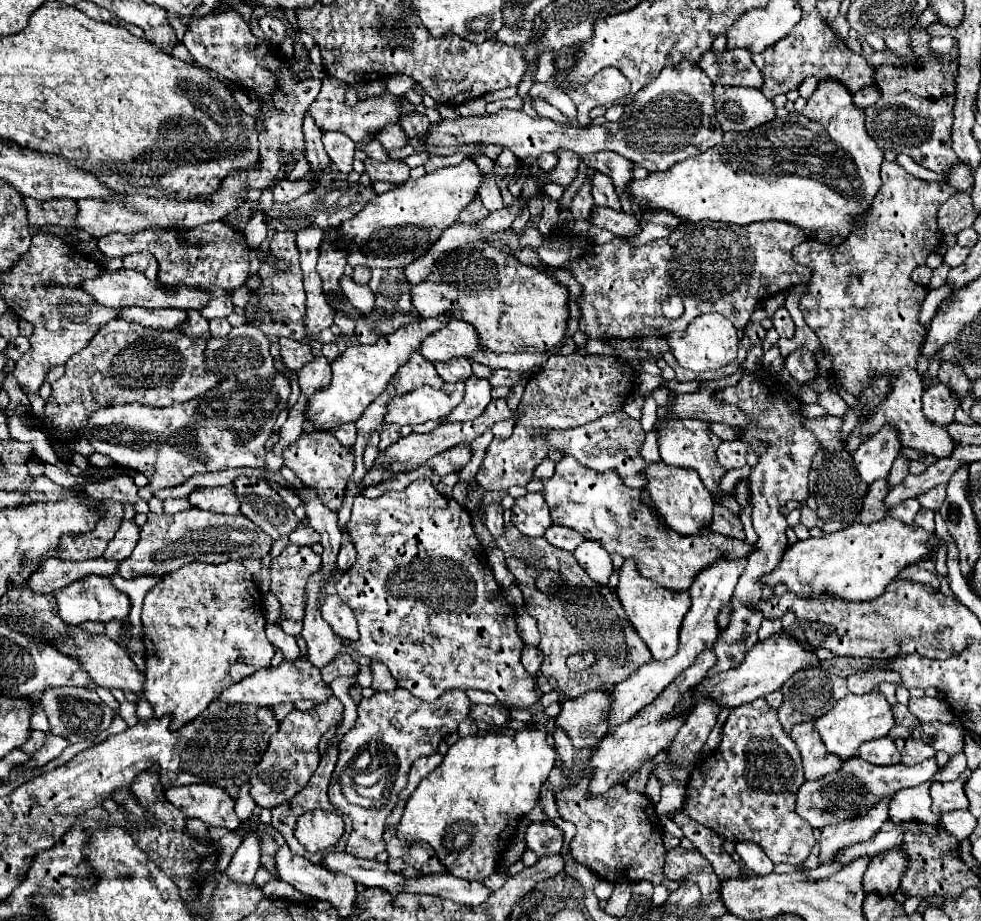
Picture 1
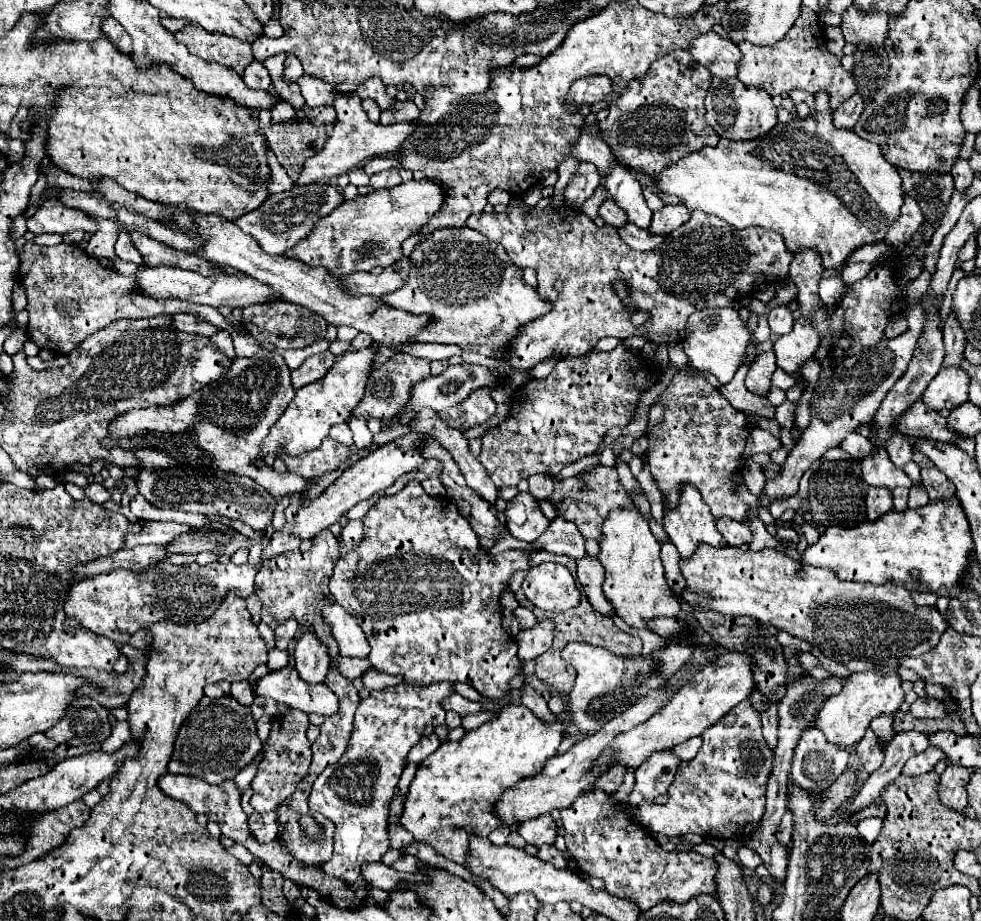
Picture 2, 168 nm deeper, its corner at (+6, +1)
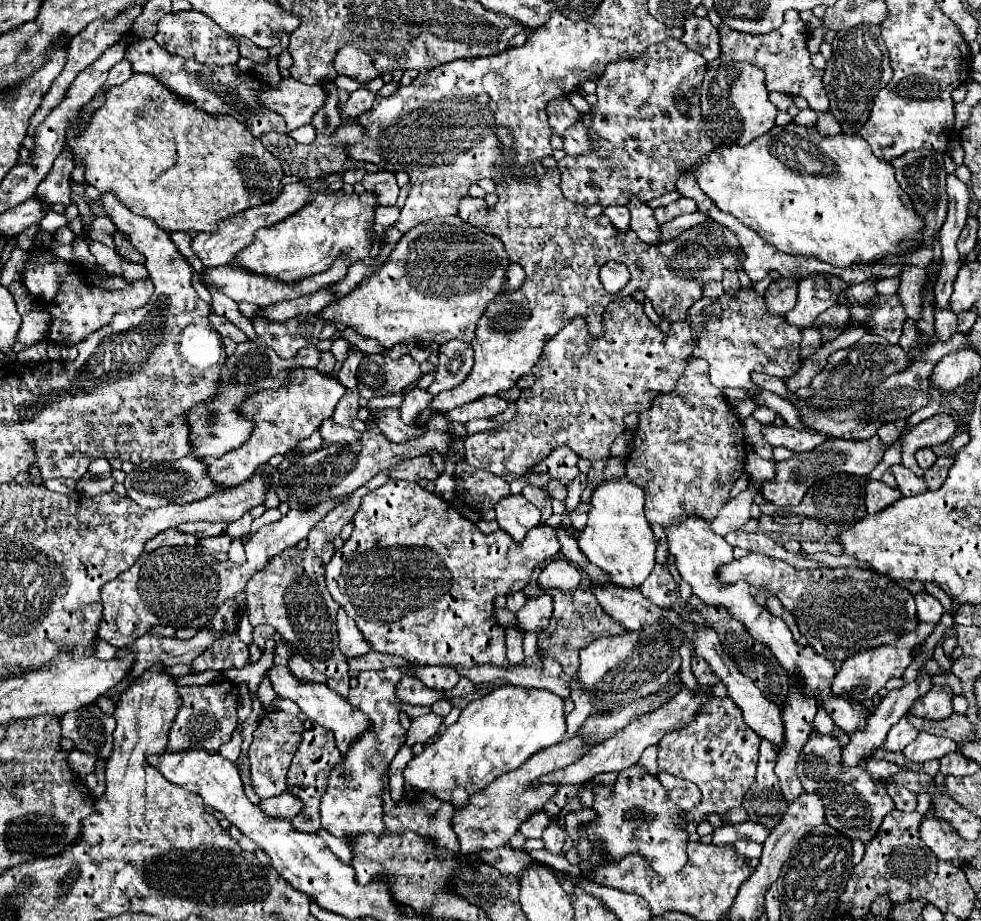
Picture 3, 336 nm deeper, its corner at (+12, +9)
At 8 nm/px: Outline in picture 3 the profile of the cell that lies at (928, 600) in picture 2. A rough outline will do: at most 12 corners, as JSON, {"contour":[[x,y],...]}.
{"contour":[[923,592],[915,596],[919,622],[939,624],[943,606]]}

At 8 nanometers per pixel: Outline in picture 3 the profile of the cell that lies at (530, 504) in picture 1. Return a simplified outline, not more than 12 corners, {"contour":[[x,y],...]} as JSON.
{"contour":[[521,494],[495,506],[499,528],[517,544],[541,512]]}

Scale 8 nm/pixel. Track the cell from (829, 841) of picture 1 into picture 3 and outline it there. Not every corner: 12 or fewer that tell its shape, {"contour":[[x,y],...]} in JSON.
{"contour":[[903,716],[887,734],[883,750],[903,750],[917,730]]}

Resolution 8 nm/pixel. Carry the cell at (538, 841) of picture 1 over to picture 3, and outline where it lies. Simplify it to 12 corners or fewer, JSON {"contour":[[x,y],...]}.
{"contour":[[535,812],[521,824],[519,832],[525,838],[541,838],[549,824],[545,812]]}

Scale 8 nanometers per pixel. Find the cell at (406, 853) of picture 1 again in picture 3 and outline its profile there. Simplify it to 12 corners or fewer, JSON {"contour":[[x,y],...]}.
{"contour":[[401,746],[389,764],[389,782],[395,800],[403,794],[403,770],[411,748]]}

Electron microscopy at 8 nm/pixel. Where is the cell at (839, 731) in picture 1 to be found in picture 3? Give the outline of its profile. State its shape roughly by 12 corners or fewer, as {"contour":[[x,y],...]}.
{"contour":[[919,622],[897,644],[843,662],[833,692],[863,702],[901,678],[935,626]]}

